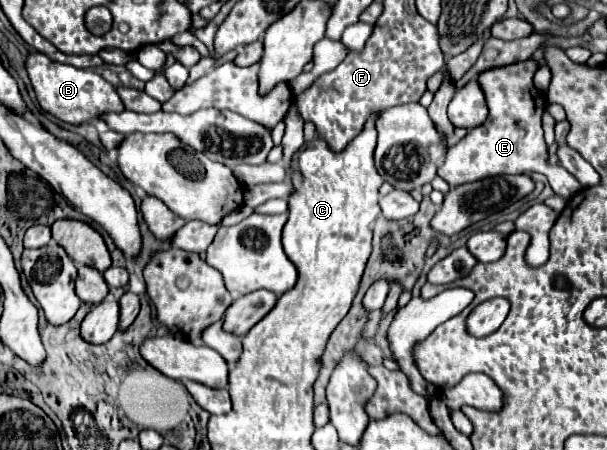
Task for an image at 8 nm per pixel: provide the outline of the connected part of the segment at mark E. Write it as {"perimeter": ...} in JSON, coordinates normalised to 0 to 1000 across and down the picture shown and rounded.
{"perimeter":[[[880,129],[863,138],[807,151],[787,169],[787,182],[801,209],[801,227],[807,236],[807,253],[797,276],[771,289],[771,298],[748,324],[738,329],[731,364],[722,373],[722,391],[728,391],[741,413],[784,404],[814,387],[896,387],[919,436],[939,440],[954,427],[956,404],[929,373],[909,369],[904,382],[904,333],[893,302],[893,249],[900,231],[900,213],[883,200],[876,169],[886,156]]]}

